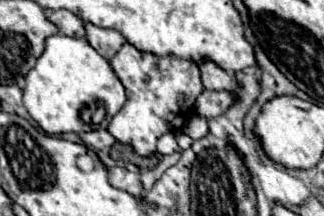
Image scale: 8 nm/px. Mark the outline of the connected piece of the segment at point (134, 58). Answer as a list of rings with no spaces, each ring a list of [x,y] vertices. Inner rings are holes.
[[[125,43],[109,61],[119,81],[125,85],[127,101],[121,111],[111,119],[109,133],[125,145],[131,145],[137,155],[149,157],[156,152],[157,140],[167,131],[179,131],[195,105],[195,99],[203,91],[199,67],[191,61],[177,57],[157,57],[143,53]]]

